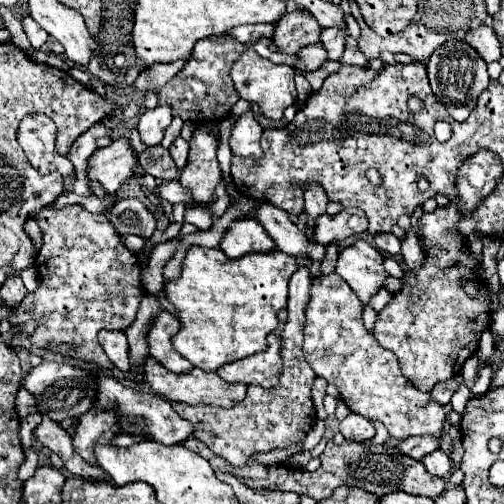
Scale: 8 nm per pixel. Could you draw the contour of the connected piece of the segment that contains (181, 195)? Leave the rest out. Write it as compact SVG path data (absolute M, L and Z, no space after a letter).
M171 180L171 182L165 182L161 184L157 190L153 190L155 194L159 194L163 200L167 200L169 204L177 204L177 202L183 202L183 204L197 204L193 200L193 196L189 196L189 190L183 188L179 184L179 180Z

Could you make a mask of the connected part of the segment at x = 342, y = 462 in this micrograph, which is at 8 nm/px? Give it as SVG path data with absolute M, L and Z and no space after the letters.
M191 438L183 442L185 448L201 454L203 458L209 460L209 464L215 470L225 470L231 472L235 478L239 478L245 486L255 488L255 490L281 490L281 492L295 492L295 494L307 494L313 500L325 500L335 488L339 488L341 484L345 486L355 486L361 490L367 490L375 496L385 496L391 492L407 492L407 494L415 494L415 496L429 496L429 498L437 498L443 490L445 490L445 480L437 478L437 476L429 476L429 472L425 472L425 466L409 456L401 456L401 452L397 452L395 446L387 446L387 444L359 444L359 442L349 442L345 440L343 444L335 444L333 440L327 442L325 452L319 456L321 458L321 466L315 472L307 472L303 468L291 468L291 466L263 466L257 464L255 460L247 460L247 464L243 468L231 466L227 460L223 460L221 456L213 454L201 440Z

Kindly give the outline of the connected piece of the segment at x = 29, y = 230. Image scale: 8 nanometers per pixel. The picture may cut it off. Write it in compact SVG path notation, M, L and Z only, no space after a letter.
M33 218L27 219L24 224L24 230L31 238L36 249L39 250L43 244L43 236L36 220Z

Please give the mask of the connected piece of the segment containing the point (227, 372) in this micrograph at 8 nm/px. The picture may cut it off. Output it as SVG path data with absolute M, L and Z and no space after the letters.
M275 334L267 336L269 350L253 354L243 360L235 360L223 364L217 374L227 382L243 382L243 384L257 384L261 388L273 388L279 382L283 360L279 354L281 338Z

